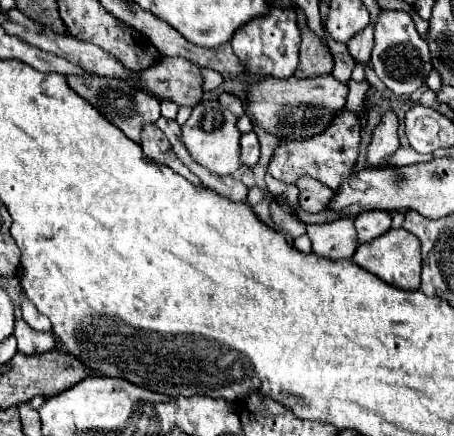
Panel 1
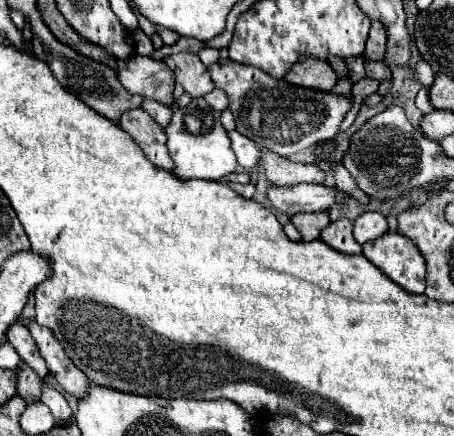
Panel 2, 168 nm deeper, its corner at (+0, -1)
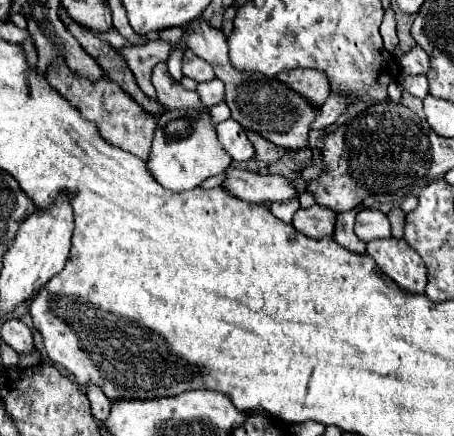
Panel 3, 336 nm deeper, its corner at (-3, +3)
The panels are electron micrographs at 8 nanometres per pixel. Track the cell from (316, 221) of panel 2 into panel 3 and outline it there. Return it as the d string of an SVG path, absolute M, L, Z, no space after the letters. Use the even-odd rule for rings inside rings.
M313 205L307 209L299 209L295 213L293 227L311 239L323 239L323 237L333 237L335 221L337 221L335 211L321 205Z

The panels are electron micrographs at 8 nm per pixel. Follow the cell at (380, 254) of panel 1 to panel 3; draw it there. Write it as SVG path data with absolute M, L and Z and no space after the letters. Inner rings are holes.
M373 239L367 243L367 255L377 267L409 293L423 293L427 285L427 269L423 259L413 251L405 239Z

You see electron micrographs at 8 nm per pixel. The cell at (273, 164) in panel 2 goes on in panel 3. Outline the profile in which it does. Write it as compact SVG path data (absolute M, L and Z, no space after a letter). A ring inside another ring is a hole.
M245 131L245 133L247 133L247 137L249 137L249 141L253 143L255 155L257 155L259 161L271 165L273 161L277 161L277 159L281 159L281 157L285 155L285 149L281 149L281 147L269 143L269 141L263 139L261 135L257 135L257 133L253 133L253 131Z

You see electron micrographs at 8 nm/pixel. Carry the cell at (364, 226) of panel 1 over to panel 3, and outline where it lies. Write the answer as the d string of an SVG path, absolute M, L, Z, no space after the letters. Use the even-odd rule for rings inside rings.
M363 209L357 215L357 223L355 223L355 235L359 239L363 239L365 243L373 241L373 239L381 239L381 237L389 237L391 229L389 229L389 219L385 213L381 213L379 209Z

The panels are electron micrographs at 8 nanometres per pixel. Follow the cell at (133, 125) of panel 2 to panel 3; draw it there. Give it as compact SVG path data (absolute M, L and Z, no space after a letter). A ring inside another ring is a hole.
M55 59L47 67L45 77L49 79L49 85L55 91L59 91L59 95L63 99L67 99L81 113L83 119L93 121L97 125L99 135L107 143L111 143L115 147L121 147L123 151L129 151L129 153L137 155L139 159L147 161L151 141L153 141L153 133L155 133L155 125L157 125L155 117L147 115L141 107L137 107L137 103L121 87L117 87L117 83L109 81L107 77L101 77L99 81L89 81L85 77L77 77L63 63L63 59Z

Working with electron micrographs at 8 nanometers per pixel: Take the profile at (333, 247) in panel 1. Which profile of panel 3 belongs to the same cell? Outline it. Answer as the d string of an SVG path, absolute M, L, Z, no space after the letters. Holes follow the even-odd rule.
M359 205L357 209L351 209L351 211L339 213L337 215L337 225L335 225L335 235L333 235L333 239L339 245L343 245L345 249L349 249L353 253L359 253L359 255L365 253L365 243L353 233L353 223L355 223L355 215L361 209L363 209L363 205Z

